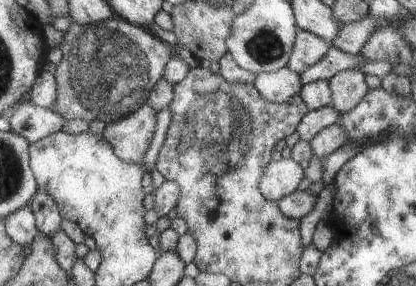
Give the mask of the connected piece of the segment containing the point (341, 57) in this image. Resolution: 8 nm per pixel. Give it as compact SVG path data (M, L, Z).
M330 46L329 52L324 57L315 62L315 65L312 65L306 72L298 75L299 82L305 85L315 80L329 80L335 74L346 69L357 69L365 62L367 60L361 56L361 52L347 54L335 46Z

